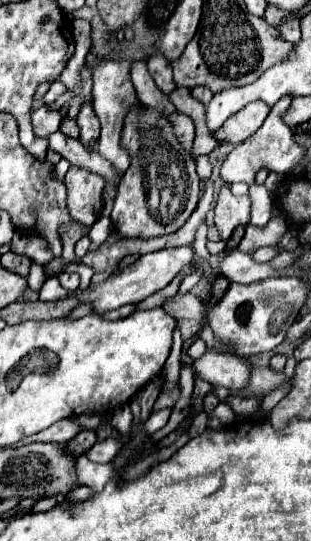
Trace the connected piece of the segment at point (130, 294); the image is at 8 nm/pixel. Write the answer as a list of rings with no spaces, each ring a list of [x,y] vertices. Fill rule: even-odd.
[[[192,245],[186,247],[176,247],[176,249],[160,249],[148,255],[142,255],[136,263],[128,265],[116,275],[110,275],[102,285],[98,285],[94,291],[76,291],[74,297],[78,297],[82,303],[92,303],[96,313],[118,309],[128,303],[138,303],[152,293],[164,289],[176,275],[188,275],[192,271],[208,271],[206,263],[196,257],[196,251]]]

